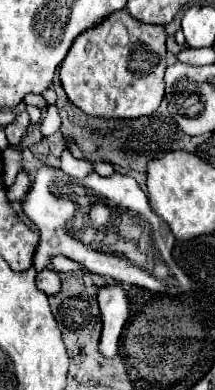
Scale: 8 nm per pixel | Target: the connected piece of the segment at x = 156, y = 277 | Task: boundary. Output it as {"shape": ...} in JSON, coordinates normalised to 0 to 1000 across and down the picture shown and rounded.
{"shape":[[[195,426],[112,513],[112,544],[186,590],[186,626],[158,656],[167,697],[223,687],[233,667],[288,651],[381,677],[409,697],[707,749],[912,744],[800,667],[809,605],[781,574],[716,549],[679,497],[605,451],[530,446],[474,456],[428,441],[391,462],[353,462],[288,436]]]}

